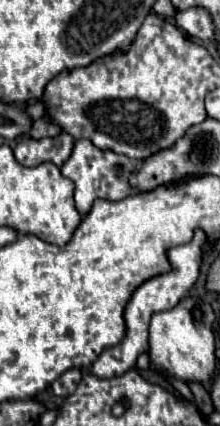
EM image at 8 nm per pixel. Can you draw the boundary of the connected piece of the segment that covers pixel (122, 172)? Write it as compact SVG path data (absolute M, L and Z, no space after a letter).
M89 139L75 141L71 157L63 163L61 173L75 183L75 205L81 215L87 215L95 199L107 199L107 201L121 201L129 191L129 171L133 171L133 161L125 159L125 155L117 155L113 151L101 151L89 143Z

